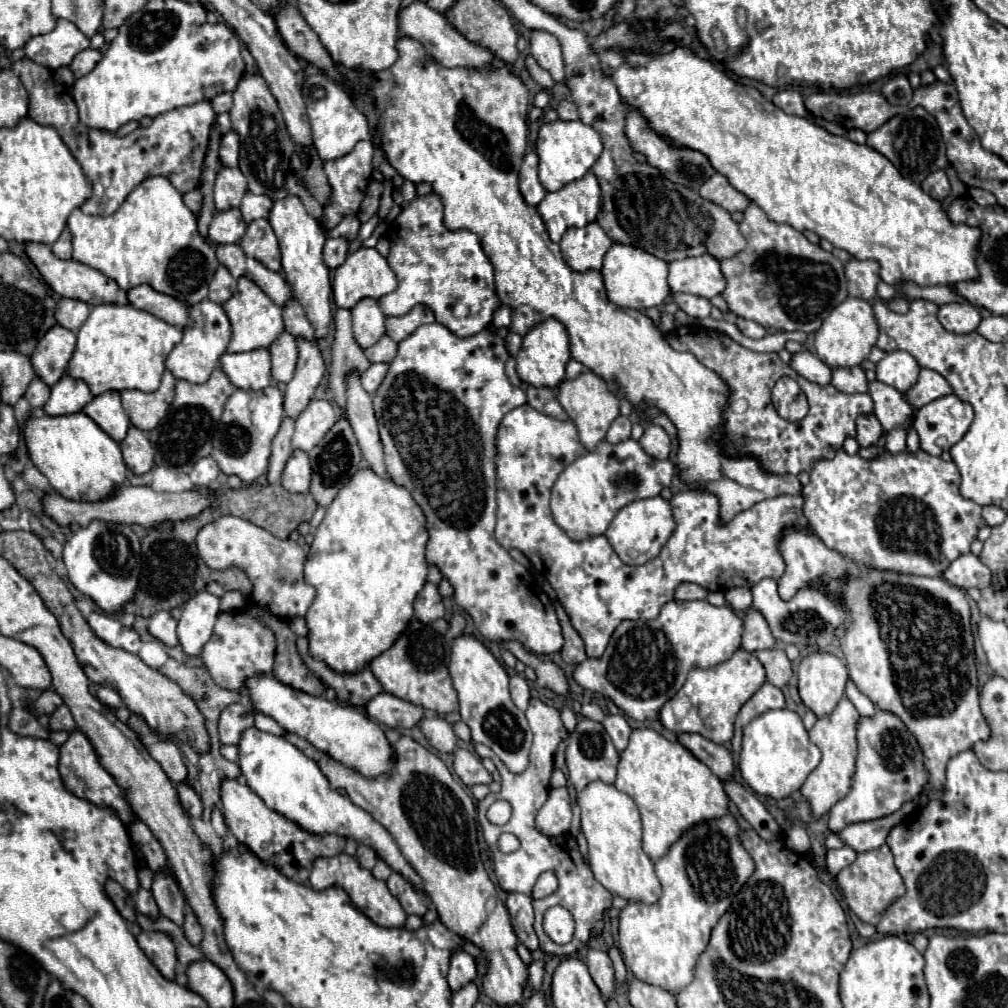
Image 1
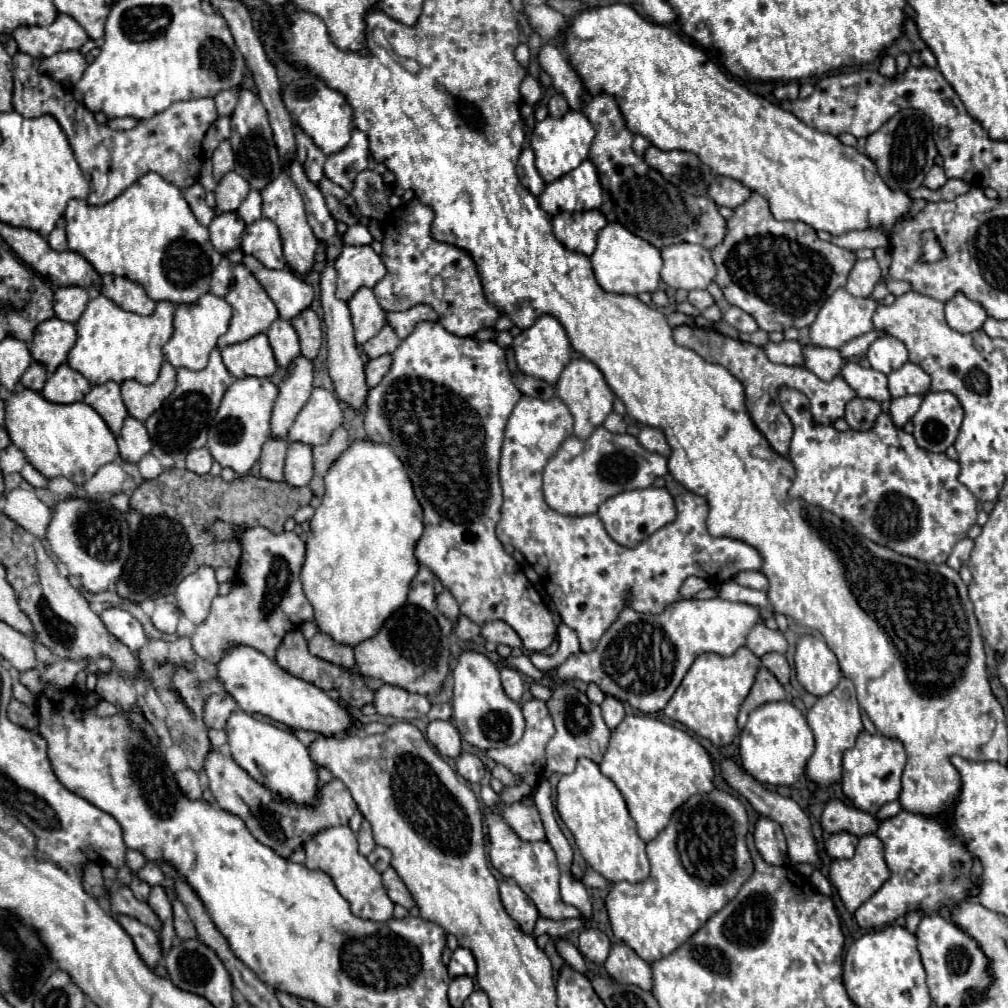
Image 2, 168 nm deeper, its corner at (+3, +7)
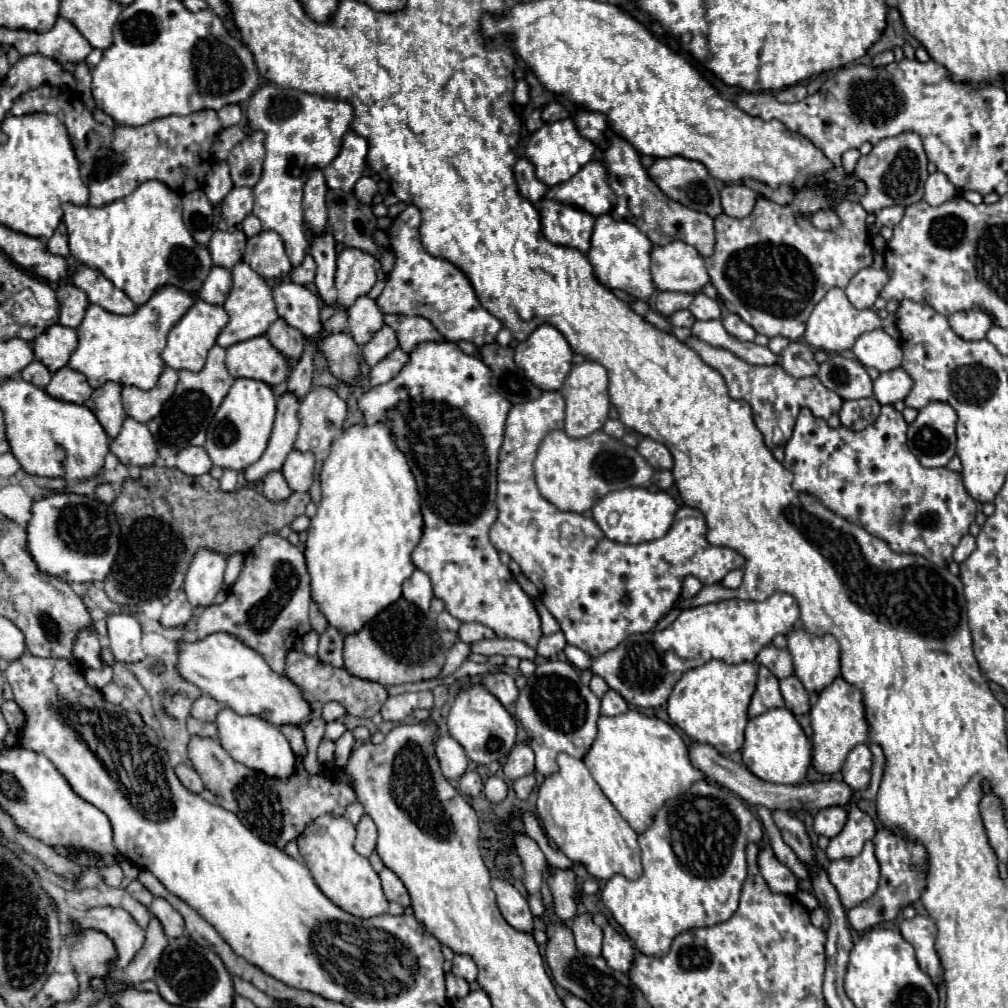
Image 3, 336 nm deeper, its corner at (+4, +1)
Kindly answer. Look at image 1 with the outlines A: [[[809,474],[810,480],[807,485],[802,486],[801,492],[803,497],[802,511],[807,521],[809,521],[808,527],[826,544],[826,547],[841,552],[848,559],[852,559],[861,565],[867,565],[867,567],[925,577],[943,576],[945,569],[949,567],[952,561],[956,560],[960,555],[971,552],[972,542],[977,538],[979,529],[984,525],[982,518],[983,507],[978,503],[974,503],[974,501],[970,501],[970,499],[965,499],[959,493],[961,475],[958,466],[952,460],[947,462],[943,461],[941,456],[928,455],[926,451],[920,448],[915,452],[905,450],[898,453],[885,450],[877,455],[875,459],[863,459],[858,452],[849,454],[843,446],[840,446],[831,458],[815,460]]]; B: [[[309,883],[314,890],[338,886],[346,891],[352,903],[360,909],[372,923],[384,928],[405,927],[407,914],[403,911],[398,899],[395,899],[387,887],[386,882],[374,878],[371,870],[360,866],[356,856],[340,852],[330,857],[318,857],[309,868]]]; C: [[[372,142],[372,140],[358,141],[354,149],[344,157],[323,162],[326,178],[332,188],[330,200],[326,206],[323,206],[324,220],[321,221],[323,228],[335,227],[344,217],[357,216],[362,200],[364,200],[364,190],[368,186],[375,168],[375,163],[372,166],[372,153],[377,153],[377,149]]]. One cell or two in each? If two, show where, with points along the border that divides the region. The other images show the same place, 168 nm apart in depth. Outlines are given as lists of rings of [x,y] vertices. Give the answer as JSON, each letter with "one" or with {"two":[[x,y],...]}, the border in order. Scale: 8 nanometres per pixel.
{"A":"one","B":"one","C":"one"}

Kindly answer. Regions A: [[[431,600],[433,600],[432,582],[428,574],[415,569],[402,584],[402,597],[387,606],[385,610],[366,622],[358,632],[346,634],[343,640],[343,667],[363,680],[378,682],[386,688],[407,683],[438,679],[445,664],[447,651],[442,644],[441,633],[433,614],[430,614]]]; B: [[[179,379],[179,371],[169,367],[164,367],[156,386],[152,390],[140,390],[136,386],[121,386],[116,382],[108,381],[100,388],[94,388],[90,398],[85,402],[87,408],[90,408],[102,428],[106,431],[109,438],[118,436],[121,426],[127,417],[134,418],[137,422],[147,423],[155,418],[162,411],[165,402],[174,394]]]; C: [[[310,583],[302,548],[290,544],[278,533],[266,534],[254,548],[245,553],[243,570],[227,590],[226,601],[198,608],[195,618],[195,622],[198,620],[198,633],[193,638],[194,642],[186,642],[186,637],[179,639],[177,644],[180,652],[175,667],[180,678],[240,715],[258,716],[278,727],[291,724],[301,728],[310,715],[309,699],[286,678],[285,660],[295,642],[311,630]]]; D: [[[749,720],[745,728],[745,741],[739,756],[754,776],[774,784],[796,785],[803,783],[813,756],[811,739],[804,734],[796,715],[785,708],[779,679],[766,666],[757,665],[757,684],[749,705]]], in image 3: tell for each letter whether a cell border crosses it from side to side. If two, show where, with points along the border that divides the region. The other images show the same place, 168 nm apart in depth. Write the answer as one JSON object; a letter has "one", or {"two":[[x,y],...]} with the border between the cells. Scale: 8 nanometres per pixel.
{"A":{"two":[[402,597],[416,605],[429,614]]},"B":{"two":[[122,386],[120,397],[123,410],[127,416]]},"C":{"two":[[195,637],[204,637],[214,631],[231,633],[249,645],[273,671],[284,675]]},"D":{"two":[[784,707],[773,707],[749,718]]}}

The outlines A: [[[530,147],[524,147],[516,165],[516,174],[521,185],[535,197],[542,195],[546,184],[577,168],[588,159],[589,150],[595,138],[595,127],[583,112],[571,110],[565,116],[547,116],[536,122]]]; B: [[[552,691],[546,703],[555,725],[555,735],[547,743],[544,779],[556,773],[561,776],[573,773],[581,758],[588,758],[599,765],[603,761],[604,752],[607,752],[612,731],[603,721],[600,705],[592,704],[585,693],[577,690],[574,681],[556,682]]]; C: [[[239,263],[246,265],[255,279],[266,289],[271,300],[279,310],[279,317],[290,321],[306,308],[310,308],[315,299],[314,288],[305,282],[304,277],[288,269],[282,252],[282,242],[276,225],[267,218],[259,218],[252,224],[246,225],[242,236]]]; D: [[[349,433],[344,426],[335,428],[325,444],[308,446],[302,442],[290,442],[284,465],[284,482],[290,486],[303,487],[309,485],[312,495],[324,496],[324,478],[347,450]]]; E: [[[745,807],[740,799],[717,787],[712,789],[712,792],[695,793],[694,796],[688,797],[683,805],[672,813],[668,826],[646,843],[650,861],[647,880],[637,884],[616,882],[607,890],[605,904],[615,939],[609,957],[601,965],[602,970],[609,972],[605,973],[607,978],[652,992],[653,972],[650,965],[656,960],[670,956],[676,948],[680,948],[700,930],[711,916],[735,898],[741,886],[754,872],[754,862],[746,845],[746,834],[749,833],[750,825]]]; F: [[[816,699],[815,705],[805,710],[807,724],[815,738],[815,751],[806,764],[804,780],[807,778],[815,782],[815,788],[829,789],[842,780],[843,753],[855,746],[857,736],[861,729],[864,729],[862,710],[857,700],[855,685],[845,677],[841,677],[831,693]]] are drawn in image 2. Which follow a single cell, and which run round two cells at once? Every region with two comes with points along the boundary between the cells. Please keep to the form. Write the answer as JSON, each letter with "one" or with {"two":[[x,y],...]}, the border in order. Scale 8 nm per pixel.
{"A":{"two":[[531,147],[534,155],[534,166],[546,183]]},"B":"one","C":{"two":[[241,255],[254,255],[263,264],[271,268],[286,267]]},"D":{"two":[[312,446],[313,472],[309,484]]},"E":{"two":[[615,942],[628,945],[649,965]]},"F":"one"}

